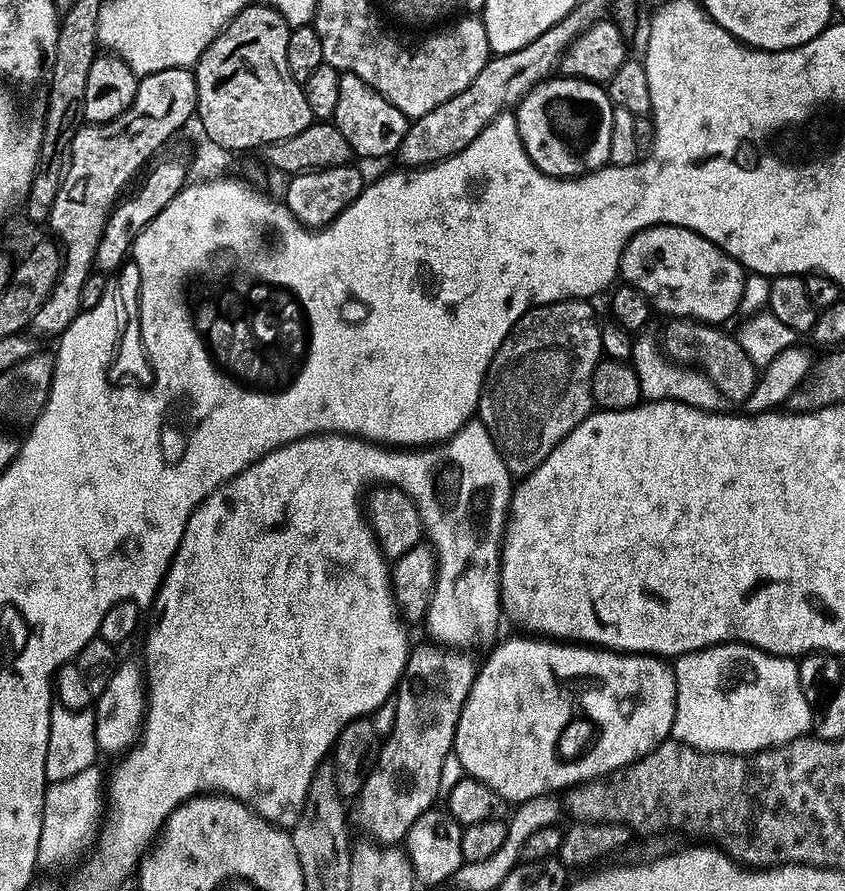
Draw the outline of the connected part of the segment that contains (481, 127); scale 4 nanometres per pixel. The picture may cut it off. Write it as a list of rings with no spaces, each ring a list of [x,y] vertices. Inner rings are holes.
[[[549,34],[532,44],[517,47],[509,51],[512,52],[509,56],[497,55],[488,63],[486,70],[478,74],[470,90],[438,106],[438,110],[426,114],[426,118],[415,121],[409,127],[408,137],[398,153],[398,160],[404,163],[401,165],[408,170],[419,170],[441,164],[469,148],[492,125],[501,110],[519,109],[532,89],[545,83],[557,71],[558,57],[565,51],[568,42],[556,35],[560,34]]]

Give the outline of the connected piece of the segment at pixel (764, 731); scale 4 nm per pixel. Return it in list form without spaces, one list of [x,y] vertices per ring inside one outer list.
[[[720,644],[675,661],[678,682],[678,706],[671,739],[703,752],[729,752],[751,756],[767,748],[780,748],[805,739],[814,728],[814,706],[806,700],[799,681],[799,663],[795,659],[771,656],[746,644]]]

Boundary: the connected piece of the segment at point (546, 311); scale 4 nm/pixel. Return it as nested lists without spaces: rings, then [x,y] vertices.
[[[563,300],[561,304],[545,304],[543,308],[533,308],[514,326],[514,330],[508,335],[506,342],[500,347],[490,366],[488,377],[484,379],[484,393],[480,396],[478,419],[484,423],[486,430],[490,430],[490,438],[494,438],[494,446],[498,446],[508,471],[512,473],[513,477],[523,478],[534,474],[538,470],[538,466],[542,466],[542,462],[546,462],[546,458],[550,458],[550,454],[554,454],[554,450],[558,450],[558,446],[562,446],[562,442],[566,442],[566,438],[570,438],[570,434],[574,434],[574,430],[578,430],[578,426],[582,426],[582,422],[586,422],[589,416],[593,415],[594,370],[600,365],[604,356],[604,347],[600,337],[602,328],[601,325],[596,325],[596,312],[591,308],[592,306],[591,303],[582,300]]]

